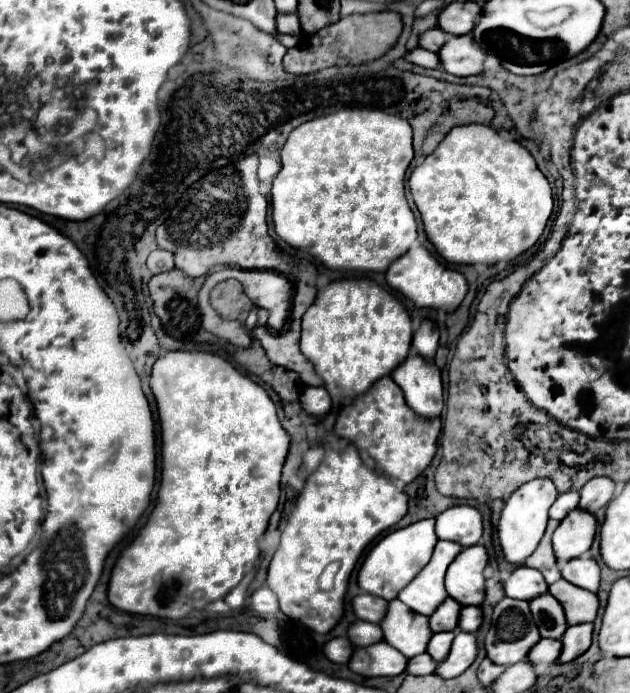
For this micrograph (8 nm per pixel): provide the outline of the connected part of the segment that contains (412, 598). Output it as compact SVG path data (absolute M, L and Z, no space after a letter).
M438 541L430 563L416 575L414 581L408 583L408 587L400 591L398 599L420 615L432 615L440 603L448 599L448 591L444 587L446 569L462 549L464 547L458 543Z

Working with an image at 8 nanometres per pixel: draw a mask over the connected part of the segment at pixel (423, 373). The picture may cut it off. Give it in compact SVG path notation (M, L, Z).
M410 355L394 369L392 379L404 391L408 407L422 419L436 419L442 413L442 379L434 363L424 363L420 355Z

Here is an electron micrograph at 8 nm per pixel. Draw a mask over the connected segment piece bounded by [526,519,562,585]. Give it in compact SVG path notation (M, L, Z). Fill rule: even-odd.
M550 519L548 521L548 529L546 529L544 539L540 541L540 547L526 559L526 565L532 567L532 569L538 569L544 575L544 579L546 579L548 585L556 583L556 579L562 577L560 575L560 569L556 565L554 549L552 549L552 533L554 533L554 529L558 525L560 525L560 521L556 521L556 519Z

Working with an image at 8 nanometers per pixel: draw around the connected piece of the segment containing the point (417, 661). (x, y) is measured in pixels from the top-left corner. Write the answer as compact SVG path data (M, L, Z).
M422 653L422 655L416 655L416 657L410 659L406 673L412 673L412 675L430 675L434 671L436 671L436 661L428 653Z

